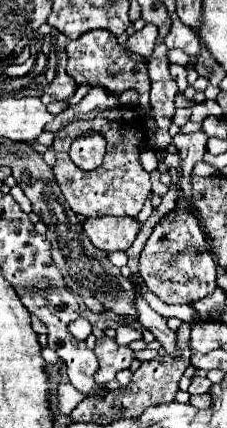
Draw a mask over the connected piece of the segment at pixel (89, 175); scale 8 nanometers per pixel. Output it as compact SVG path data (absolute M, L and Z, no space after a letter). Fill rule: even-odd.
M113 107L111 111L105 111L101 117L91 119L91 121L79 121L79 123L67 123L61 131L55 133L53 149L57 153L57 163L53 167L55 179L59 183L59 189L69 203L69 207L83 217L105 217L105 215L129 215L137 217L141 211L145 199L151 193L151 181L149 173L141 167L139 153L143 149L143 131L117 131L119 127L125 127L125 123L131 119L129 113L121 113L121 107ZM85 129L95 129L105 135L107 139L107 153L95 171L81 171L79 167L73 165L69 159L69 145L77 135L87 133Z

